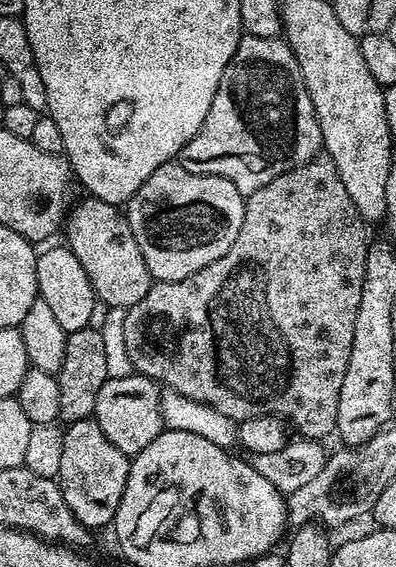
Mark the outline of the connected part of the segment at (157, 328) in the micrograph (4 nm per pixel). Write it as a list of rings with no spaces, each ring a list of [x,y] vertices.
[[[317,157],[299,167],[291,167],[283,175],[277,175],[271,183],[256,189],[246,199],[242,232],[224,257],[204,265],[204,269],[196,269],[196,273],[192,273],[192,277],[184,277],[184,281],[155,282],[143,300],[125,308],[122,316],[125,356],[134,365],[133,370],[161,384],[167,383],[165,386],[178,395],[206,403],[232,421],[276,415],[291,428],[294,426],[303,439],[322,441],[325,435],[333,436],[336,431],[336,405],[340,405],[340,387],[344,385],[344,373],[348,370],[348,355],[352,353],[352,337],[356,333],[356,315],[360,309],[360,293],[364,289],[368,246],[365,226],[367,224],[362,214],[356,205],[352,205],[352,197],[348,197],[348,189],[344,189],[344,181],[340,181],[340,173],[329,157]]]

